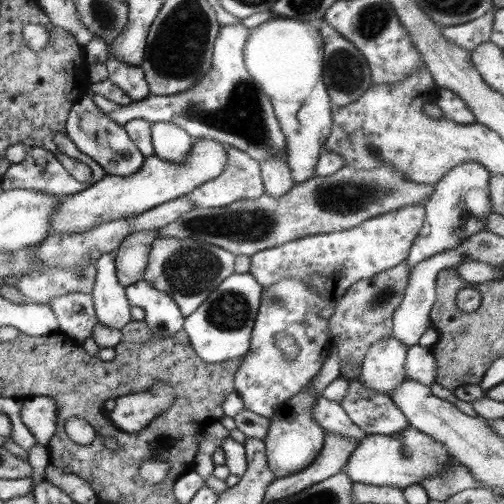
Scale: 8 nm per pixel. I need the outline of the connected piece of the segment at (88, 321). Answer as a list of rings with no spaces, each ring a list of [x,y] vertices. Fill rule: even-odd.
[[[81,292],[65,293],[49,299],[49,308],[58,322],[58,332],[79,345],[89,339],[97,323],[92,295]]]

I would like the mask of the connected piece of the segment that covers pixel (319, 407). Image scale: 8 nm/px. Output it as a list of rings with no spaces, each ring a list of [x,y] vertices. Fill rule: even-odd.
[[[317,396],[312,405],[311,415],[313,415],[316,424],[319,424],[320,429],[324,431],[324,434],[351,438],[356,444],[359,444],[366,437],[357,426],[350,422],[347,414],[337,402]]]

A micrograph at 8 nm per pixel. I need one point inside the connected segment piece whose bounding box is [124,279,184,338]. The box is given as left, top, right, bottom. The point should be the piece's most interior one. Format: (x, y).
(161, 314)

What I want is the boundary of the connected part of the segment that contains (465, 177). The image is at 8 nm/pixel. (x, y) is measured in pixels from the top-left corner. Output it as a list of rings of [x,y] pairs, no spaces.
[[[465,162],[449,169],[434,184],[433,192],[423,206],[423,224],[419,228],[419,234],[411,242],[405,264],[409,267],[415,266],[421,260],[453,249],[463,239],[485,230],[485,217],[491,213],[489,183],[489,171],[477,162]]]

